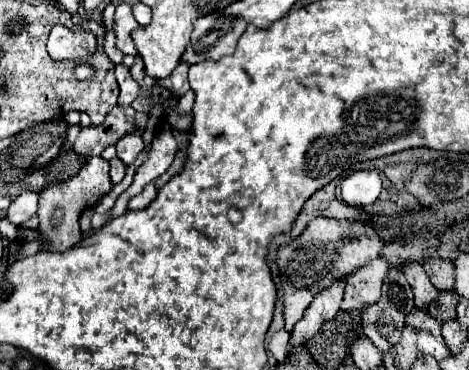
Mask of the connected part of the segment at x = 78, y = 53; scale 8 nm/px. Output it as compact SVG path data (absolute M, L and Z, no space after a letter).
M54 25L48 39L52 59L88 59L96 51L96 35L92 31L72 31L64 25Z

